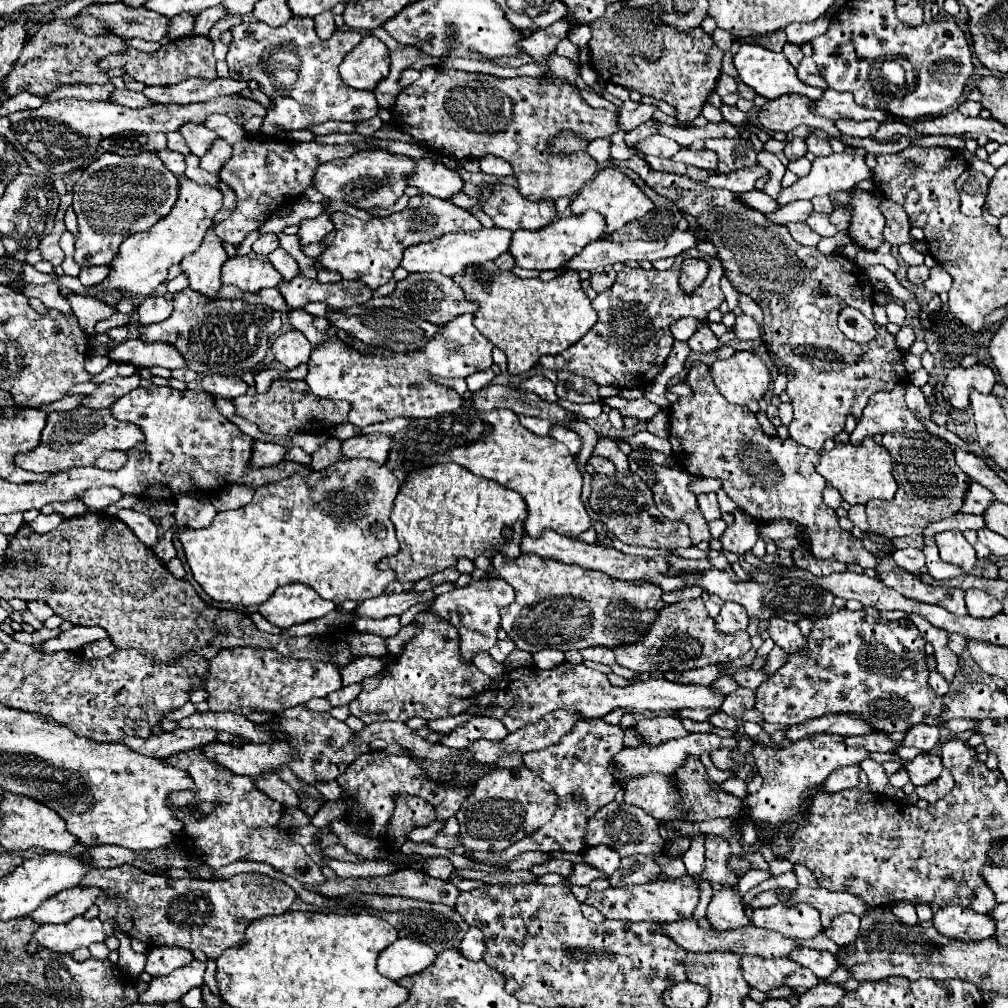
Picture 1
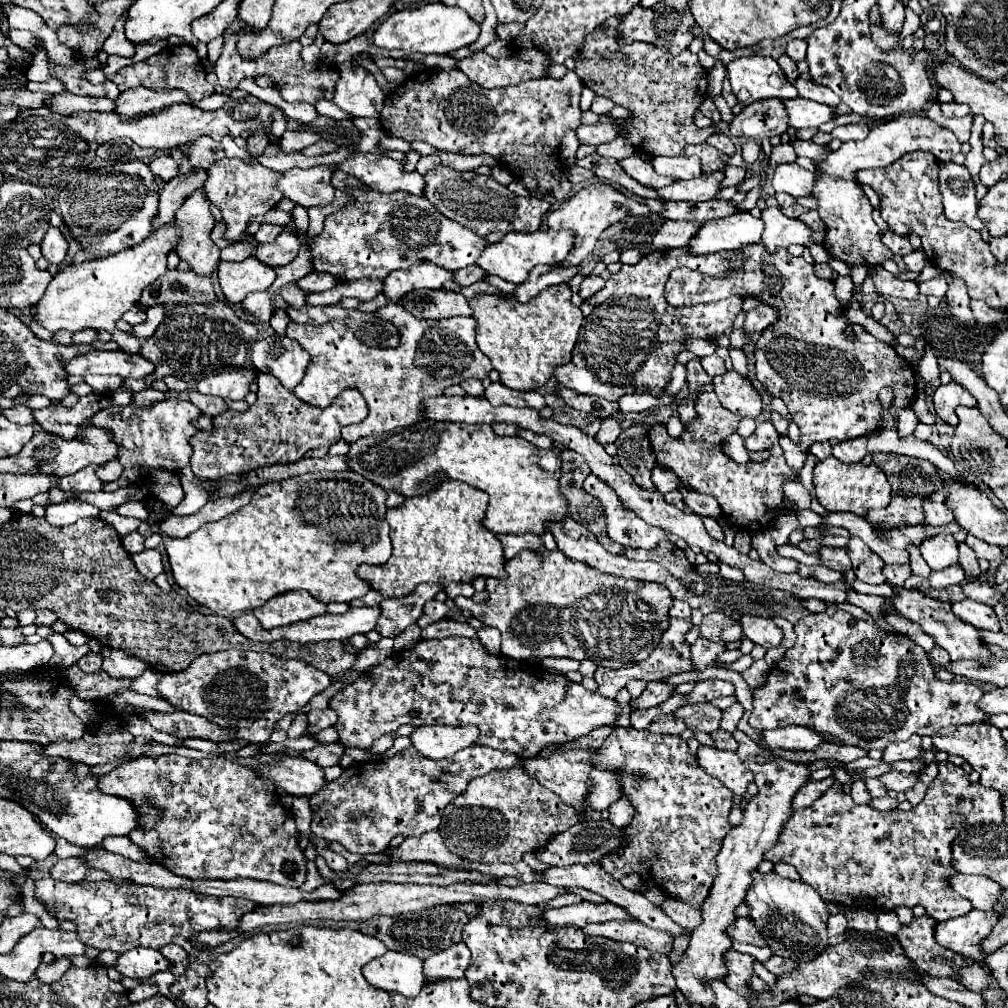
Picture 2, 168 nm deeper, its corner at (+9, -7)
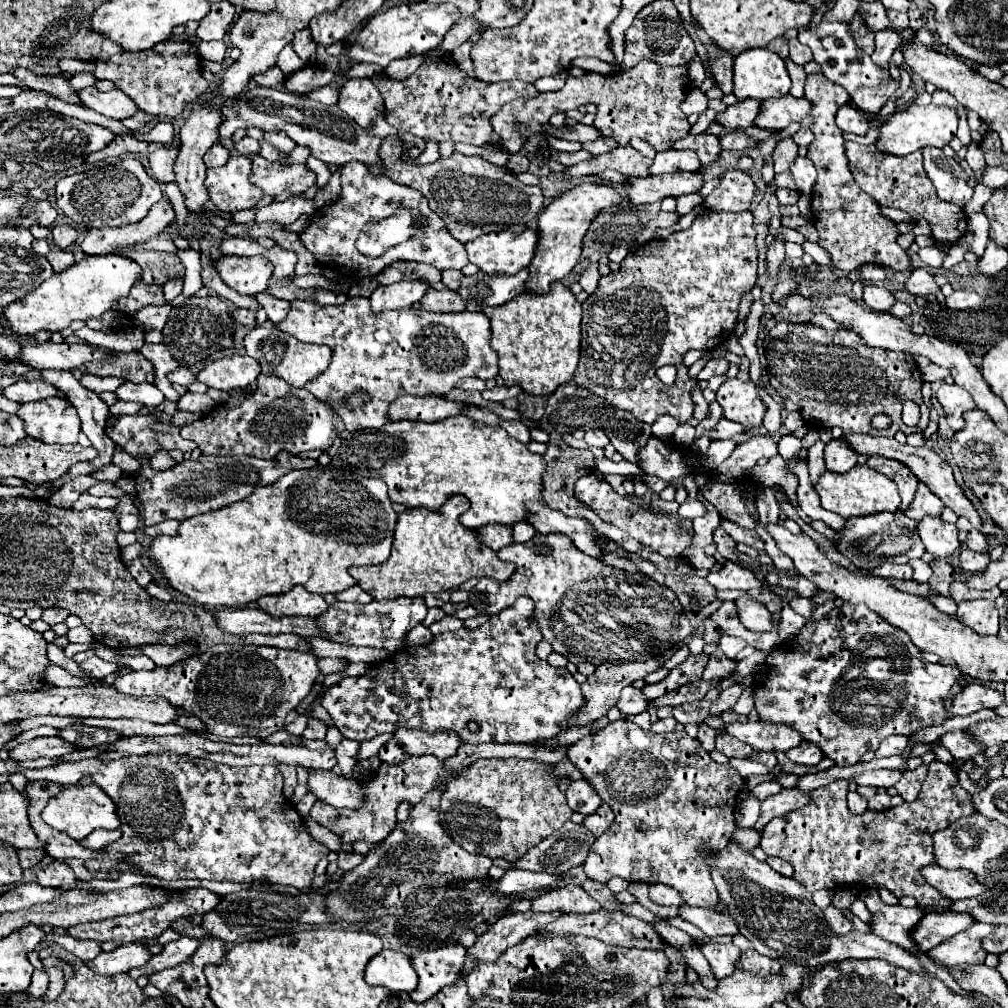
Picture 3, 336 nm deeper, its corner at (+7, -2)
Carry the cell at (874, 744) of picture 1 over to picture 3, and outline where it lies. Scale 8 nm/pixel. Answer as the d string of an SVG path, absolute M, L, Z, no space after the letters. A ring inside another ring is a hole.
M801 742L799 746L787 750L787 758L793 760L795 764L807 764L815 766L823 760L823 752L817 746L811 746L811 742Z

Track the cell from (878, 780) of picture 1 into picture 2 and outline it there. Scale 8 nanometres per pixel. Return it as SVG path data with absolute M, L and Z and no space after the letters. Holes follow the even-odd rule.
M855 781L853 785L851 785L851 797L853 797L853 801L855 803L871 803L871 795L869 795L869 791L867 791L867 787L865 787L865 781Z

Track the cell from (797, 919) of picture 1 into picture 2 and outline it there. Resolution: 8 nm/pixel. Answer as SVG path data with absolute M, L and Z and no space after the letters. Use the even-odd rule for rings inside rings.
M739 917L733 927L729 927L729 935L739 943L751 943L759 947L767 945L765 939L761 939L761 933L757 933L757 927L753 927L753 919L749 917Z

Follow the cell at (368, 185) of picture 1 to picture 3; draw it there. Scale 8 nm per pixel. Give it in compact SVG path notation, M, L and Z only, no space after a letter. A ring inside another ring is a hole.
M259 154L253 156L251 184L261 188L269 196L279 196L283 192L303 194L309 186L313 186L315 180L317 176L307 166L283 166L279 162L269 162Z

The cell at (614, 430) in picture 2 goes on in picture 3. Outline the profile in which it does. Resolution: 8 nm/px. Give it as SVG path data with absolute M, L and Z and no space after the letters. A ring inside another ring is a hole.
M593 428L593 430L587 430L583 440L587 442L587 446L597 446L597 448L605 448L605 446L609 444L609 438L607 438L605 430L601 430L601 428Z

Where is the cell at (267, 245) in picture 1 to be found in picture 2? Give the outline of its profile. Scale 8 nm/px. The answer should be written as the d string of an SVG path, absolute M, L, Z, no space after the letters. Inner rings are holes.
M263 223L261 225L261 229L257 231L257 235L255 235L255 239L259 241L259 243L273 243L273 239L281 233L281 225L269 225L269 223Z

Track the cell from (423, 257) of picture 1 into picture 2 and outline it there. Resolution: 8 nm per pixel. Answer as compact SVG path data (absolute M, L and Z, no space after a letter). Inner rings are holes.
M427 259L407 267L407 269L395 269L385 279L383 291L391 301L399 301L405 293L411 293L415 289L441 289L445 281L451 281L455 271L445 271L445 267L437 267L437 263L429 263Z

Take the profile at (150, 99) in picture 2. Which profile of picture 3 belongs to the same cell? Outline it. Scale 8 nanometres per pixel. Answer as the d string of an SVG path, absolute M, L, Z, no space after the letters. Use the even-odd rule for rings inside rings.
M89 86L83 90L77 90L77 94L87 108L91 108L107 118L121 120L121 118L129 118L137 112L135 102L131 102L131 98L127 98L127 94L123 94L119 88L111 90L111 92L99 92L95 86Z

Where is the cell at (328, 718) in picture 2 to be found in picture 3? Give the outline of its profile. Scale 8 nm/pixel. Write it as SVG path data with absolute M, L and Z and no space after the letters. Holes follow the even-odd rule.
M309 718L307 728L305 728L305 732L303 732L303 738L323 740L325 734L327 734L327 726L325 726L321 720L317 720L317 718Z

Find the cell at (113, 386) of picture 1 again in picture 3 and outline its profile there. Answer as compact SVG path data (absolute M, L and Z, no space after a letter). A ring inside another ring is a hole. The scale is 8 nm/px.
M59 396L21 404L17 416L25 424L25 434L45 444L75 444L81 432L75 406Z

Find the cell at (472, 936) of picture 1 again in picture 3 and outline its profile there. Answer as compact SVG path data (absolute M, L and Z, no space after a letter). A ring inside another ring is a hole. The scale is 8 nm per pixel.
M451 944L439 950L413 954L411 962L419 976L419 984L413 992L409 992L409 998L413 1002L425 1002L441 988L453 984L465 964L465 952L467 950L463 946Z

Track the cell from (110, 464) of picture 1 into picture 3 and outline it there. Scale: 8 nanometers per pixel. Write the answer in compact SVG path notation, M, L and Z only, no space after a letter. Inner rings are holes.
M109 464L109 466L105 466L105 468L95 470L91 476L93 476L93 478L97 478L97 480L115 482L115 480L121 476L121 468L119 468L119 466L115 466L115 464Z

